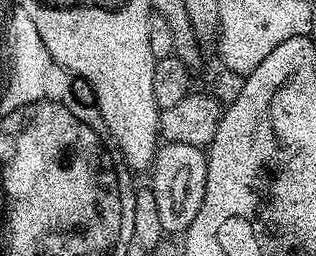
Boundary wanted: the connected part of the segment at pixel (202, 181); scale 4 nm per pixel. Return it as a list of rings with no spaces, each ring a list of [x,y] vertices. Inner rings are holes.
[[[161,143],[156,150],[156,161],[150,169],[150,187],[154,202],[158,202],[158,214],[162,218],[165,233],[187,233],[189,226],[202,210],[202,198],[206,194],[206,170],[208,158],[205,149],[198,146]]]

